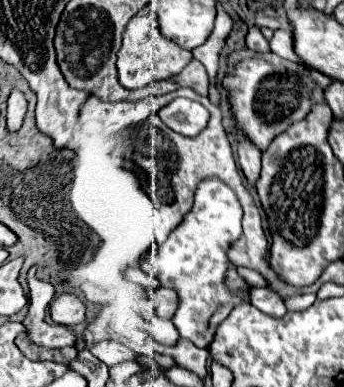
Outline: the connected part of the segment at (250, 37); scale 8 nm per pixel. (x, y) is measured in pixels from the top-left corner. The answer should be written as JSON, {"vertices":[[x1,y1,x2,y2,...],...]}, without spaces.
{"vertices":[[251,26,247,32,247,48,255,52,269,52,269,42,257,26]]}

